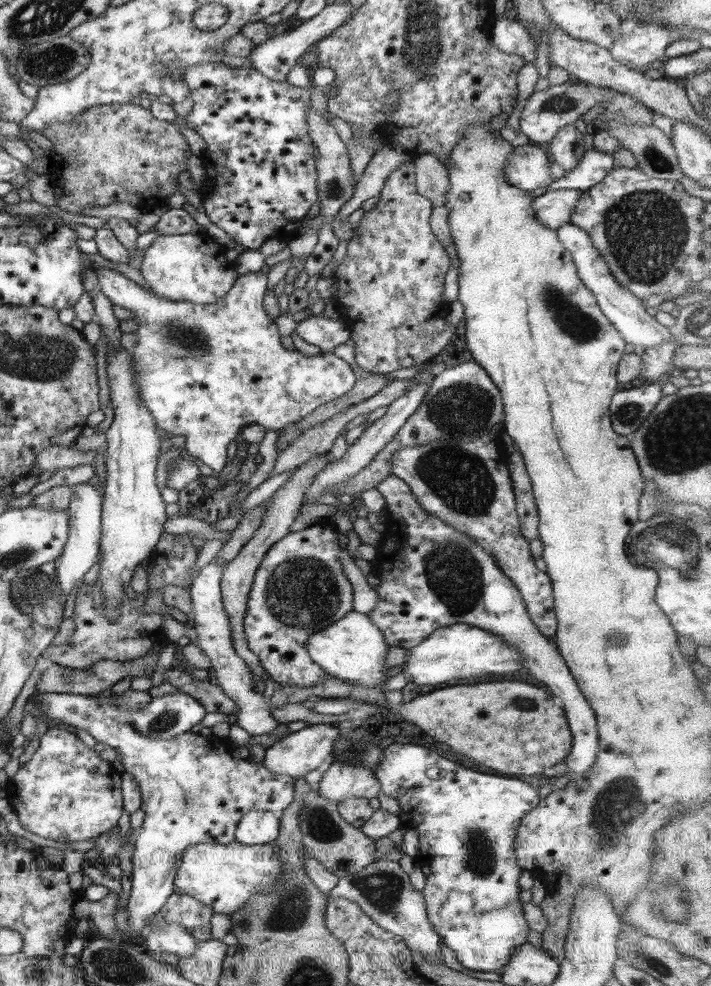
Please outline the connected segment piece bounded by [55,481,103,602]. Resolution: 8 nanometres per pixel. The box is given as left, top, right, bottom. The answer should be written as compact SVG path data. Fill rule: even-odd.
M89 481L72 485L72 492L74 495L70 497L67 544L64 546L64 553L56 560L55 565L64 602L66 602L70 591L74 589L74 585L80 585L84 575L98 562L99 541L102 537L102 494L96 485L90 484Z

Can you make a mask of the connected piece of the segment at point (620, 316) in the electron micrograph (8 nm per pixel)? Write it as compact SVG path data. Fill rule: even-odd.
M571 223L562 225L556 229L558 240L566 247L566 250L572 254L572 260L578 270L578 276L584 283L584 286L596 296L596 302L604 316L618 329L622 338L628 344L664 349L664 342L676 339L676 336L670 332L670 329L656 321L645 309L640 298L636 297L630 290L624 288L610 272L608 263L601 256L600 251L592 244L588 233L584 232L578 226Z

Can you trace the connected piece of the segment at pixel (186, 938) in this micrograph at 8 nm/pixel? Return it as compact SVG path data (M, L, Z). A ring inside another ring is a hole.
M166 923L164 927L154 925L145 932L142 949L150 955L168 952L178 955L178 960L188 959L196 951L197 940L178 923Z

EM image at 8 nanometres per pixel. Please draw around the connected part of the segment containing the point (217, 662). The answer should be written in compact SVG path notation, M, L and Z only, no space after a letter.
M217 558L210 562L194 578L191 588L188 590L190 600L192 600L192 613L190 620L194 621L196 630L196 641L194 642L208 658L211 660L211 671L214 672L218 686L222 691L238 705L237 724L244 728L251 735L262 735L271 733L280 724L272 714L270 705L266 702L262 693L255 690L254 675L238 654L232 644L232 632L230 632L230 622L225 614L221 594L221 579L224 566Z

